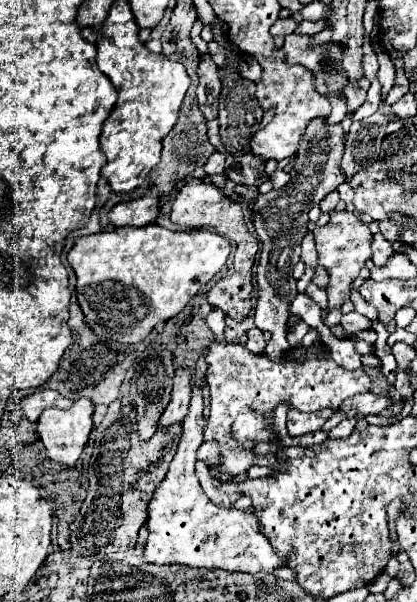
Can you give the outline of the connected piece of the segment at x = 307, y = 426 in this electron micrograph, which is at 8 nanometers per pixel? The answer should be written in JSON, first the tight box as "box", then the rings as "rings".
{"box":[287,408,335,436],"rings":[[[291,408],[287,412],[287,430],[291,436],[303,436],[303,434],[317,432],[327,422],[327,418],[331,418],[333,414],[335,414],[335,410],[331,410],[331,408],[309,412],[309,414]]]}

